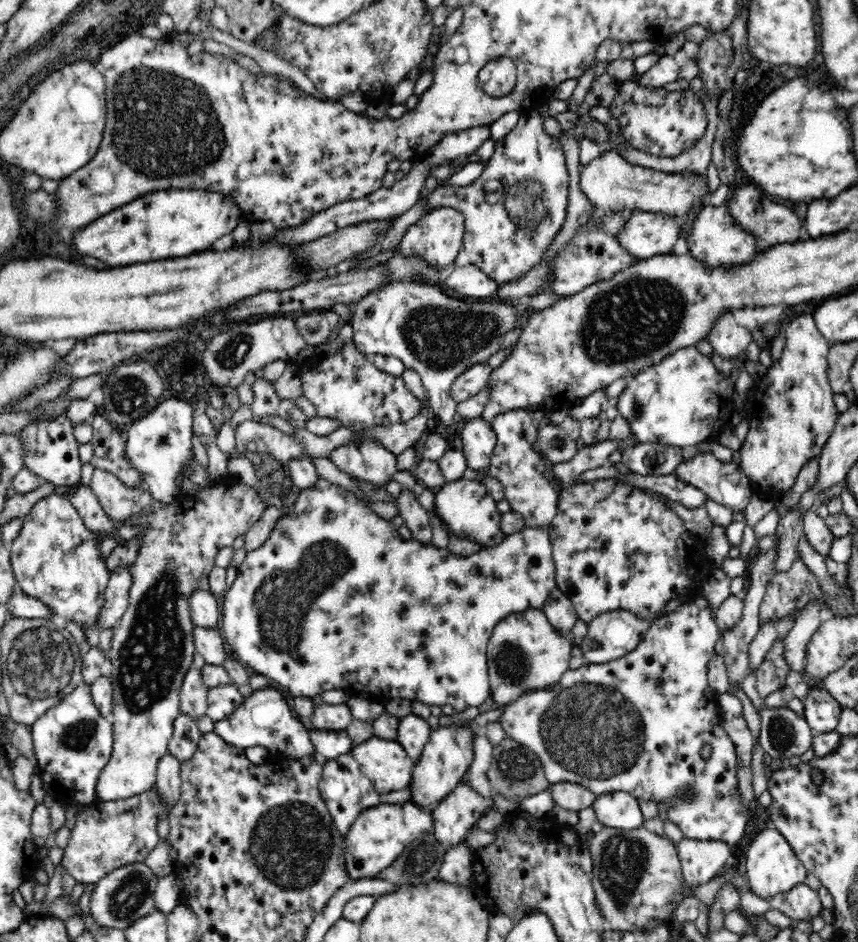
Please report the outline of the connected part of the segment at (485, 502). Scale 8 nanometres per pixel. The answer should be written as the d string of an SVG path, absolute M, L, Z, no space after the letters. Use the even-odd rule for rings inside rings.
M465 477L445 482L441 490L436 493L436 513L440 515L448 533L470 537L478 541L480 546L489 547L498 544L505 537L499 529L501 513L497 511L497 502L492 500L484 482Z

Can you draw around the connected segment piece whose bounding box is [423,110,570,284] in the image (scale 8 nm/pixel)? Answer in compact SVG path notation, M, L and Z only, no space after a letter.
M536 110L523 113L514 129L495 143L495 152L489 158L488 168L478 180L464 187L454 184L443 186L437 182L437 187L425 194L423 214L432 208L450 207L464 215L464 250L471 264L480 267L497 284L518 282L541 262L542 256L561 234L568 216L570 176L566 154L559 140L546 134L543 122Z

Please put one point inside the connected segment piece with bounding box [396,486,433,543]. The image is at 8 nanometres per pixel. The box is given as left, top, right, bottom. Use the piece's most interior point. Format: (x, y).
(415, 517)

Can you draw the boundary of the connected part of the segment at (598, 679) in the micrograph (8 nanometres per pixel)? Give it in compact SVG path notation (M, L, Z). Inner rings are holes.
M700 597L690 603L682 603L674 612L656 619L648 632L643 636L642 643L638 644L635 650L628 652L625 656L610 660L610 662L604 664L586 663L577 669L568 669L557 683L551 684L548 687L523 692L509 705L501 707L502 714L500 714L497 722L502 727L505 738L525 746L539 758L544 776L549 784L563 782L579 784L595 795L605 795L609 792L627 792L636 799L641 798L656 803L667 799L678 791L686 791L690 787L694 787L694 792L691 793L692 800L683 799L682 802L674 802L668 818L681 828L686 838L723 840L730 846L735 846L743 835L744 826L746 826L746 821L750 816L751 807L743 806L740 802L736 782L738 778L736 776L734 745L730 738L728 738L728 735L726 735L726 732L724 732L724 729L722 729L719 696L709 687L708 678L706 677L708 676L708 662L715 656L716 642L721 639L713 613L714 610L711 609L711 604L705 597ZM704 746L710 748L710 757L707 760L700 756L700 750L704 750Z

